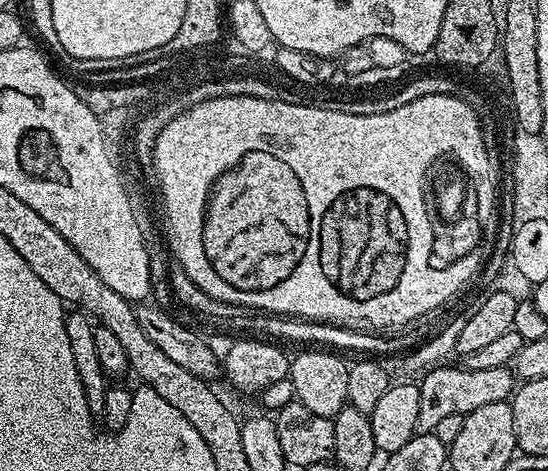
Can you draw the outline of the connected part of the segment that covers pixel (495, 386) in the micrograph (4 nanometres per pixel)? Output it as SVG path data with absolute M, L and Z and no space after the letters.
M443 363L427 369L421 374L418 390L420 391L420 416L417 417L419 433L432 433L436 423L441 423L448 415L465 417L476 411L476 407L485 407L488 403L510 401L516 388L516 377L507 367L492 367L485 371L468 369L461 364Z

